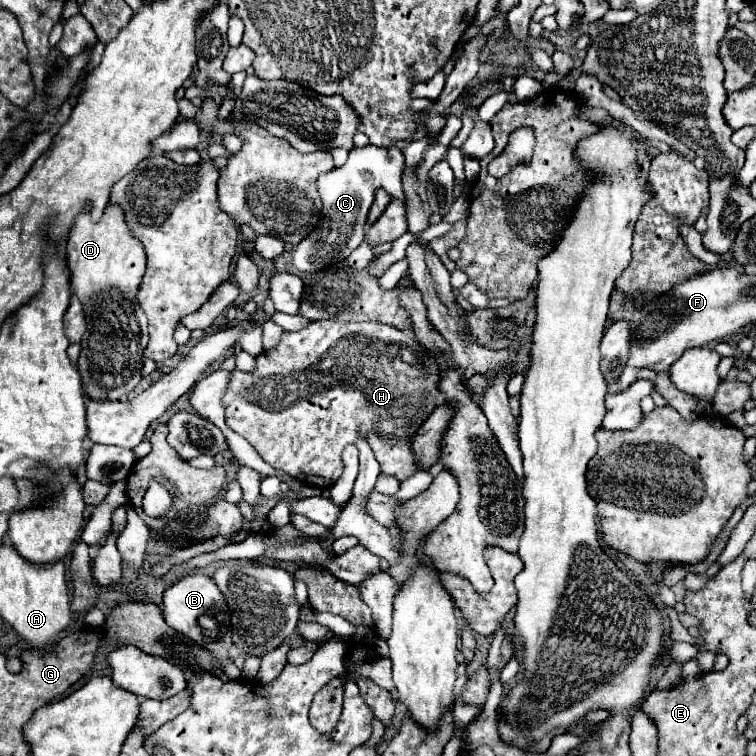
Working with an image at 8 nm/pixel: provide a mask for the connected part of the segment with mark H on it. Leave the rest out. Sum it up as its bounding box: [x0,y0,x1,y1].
[223,321,443,489]

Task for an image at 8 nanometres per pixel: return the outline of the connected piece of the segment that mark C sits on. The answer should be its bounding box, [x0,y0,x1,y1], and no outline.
[293,145,405,273]

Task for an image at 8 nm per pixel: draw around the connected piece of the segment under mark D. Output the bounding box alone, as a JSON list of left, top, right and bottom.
[65,203,149,399]

